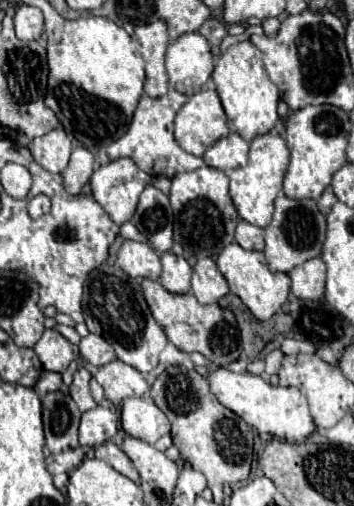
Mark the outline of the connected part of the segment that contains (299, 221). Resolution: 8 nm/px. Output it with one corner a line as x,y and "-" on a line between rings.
280,193
274,201
274,215
270,225
266,227
266,247
264,257
272,271
290,273
296,265
302,265
304,261
310,261
320,255
324,237
326,237
326,217
318,211
316,201
312,199
290,199
284,193

